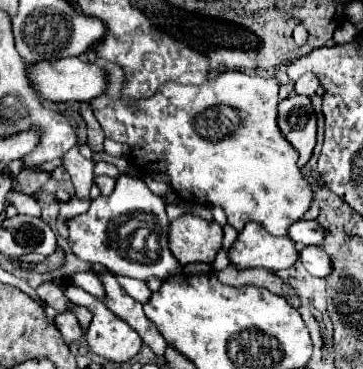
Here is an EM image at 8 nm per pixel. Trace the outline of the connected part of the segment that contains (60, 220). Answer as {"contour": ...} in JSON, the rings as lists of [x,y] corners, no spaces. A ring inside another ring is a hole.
{"contour":[[[73,196],[67,202],[57,201],[57,204],[60,207],[60,212],[56,219],[57,234],[63,238],[67,238],[69,235],[66,225],[67,220],[73,218],[73,216],[86,212],[90,207],[90,203],[91,201],[89,199],[80,199],[76,196]],[[79,200],[84,200],[84,203]]]}

